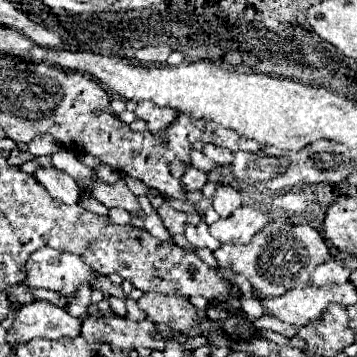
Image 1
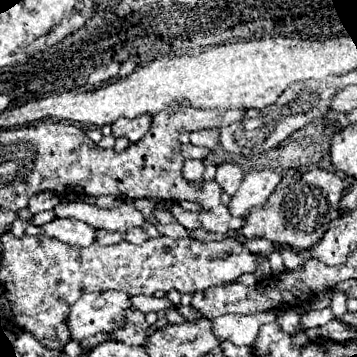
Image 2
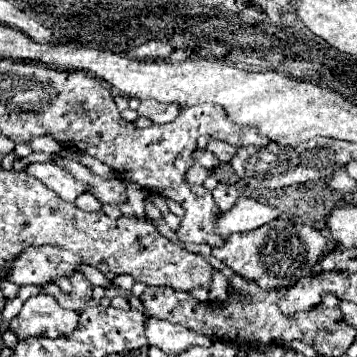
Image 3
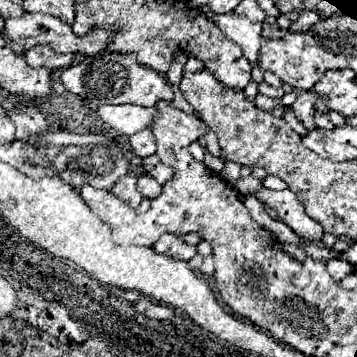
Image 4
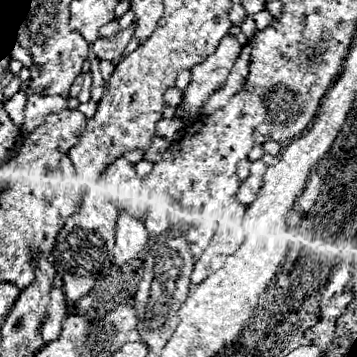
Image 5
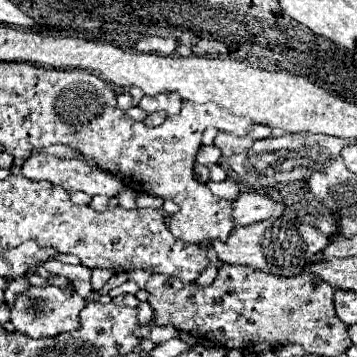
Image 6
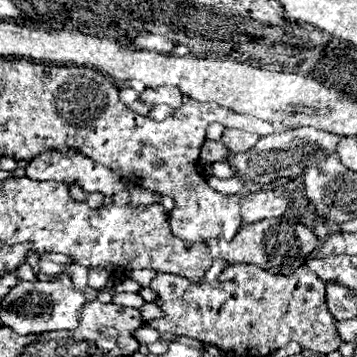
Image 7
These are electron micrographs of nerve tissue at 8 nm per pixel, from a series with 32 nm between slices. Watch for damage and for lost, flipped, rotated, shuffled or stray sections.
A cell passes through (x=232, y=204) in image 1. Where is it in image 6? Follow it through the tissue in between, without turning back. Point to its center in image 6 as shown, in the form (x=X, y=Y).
(x=227, y=190)

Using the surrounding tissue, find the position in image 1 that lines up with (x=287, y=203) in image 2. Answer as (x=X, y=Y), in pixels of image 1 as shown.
(x=268, y=245)

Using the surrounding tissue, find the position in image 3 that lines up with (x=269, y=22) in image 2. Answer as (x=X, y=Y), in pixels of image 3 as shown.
(x=325, y=72)

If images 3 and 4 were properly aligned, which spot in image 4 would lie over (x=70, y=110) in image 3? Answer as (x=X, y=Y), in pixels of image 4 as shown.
(x=260, y=277)

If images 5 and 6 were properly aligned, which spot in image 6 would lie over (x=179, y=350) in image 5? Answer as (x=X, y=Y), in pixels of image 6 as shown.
(x=339, y=123)

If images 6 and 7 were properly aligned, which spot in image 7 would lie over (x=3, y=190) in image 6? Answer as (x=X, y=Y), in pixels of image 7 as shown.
(x=7, y=191)

